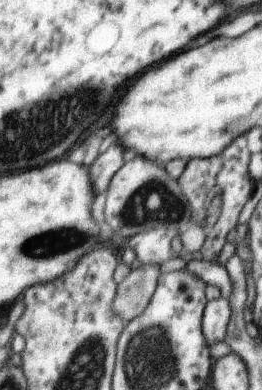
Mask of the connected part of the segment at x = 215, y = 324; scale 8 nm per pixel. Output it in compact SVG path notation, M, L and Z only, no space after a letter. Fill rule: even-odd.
M220 296L208 303L202 320L203 337L213 345L225 339L227 325L231 319L229 300Z

